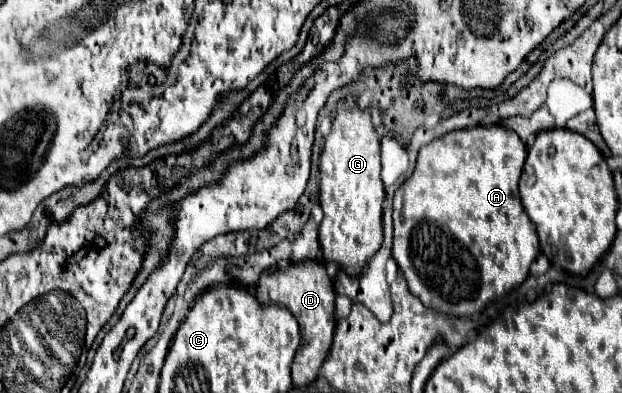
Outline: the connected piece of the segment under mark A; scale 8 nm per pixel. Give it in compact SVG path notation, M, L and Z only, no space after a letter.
M473 126L473 128L451 130L451 132L435 138L435 140L431 140L429 144L425 144L419 150L417 166L415 166L413 174L399 186L399 190L395 192L395 198L393 198L393 226L395 226L393 258L397 260L401 272L405 274L411 292L415 296L419 296L419 300L423 300L423 304L427 304L427 308L435 308L437 312L453 316L453 318L469 318L473 314L483 312L485 306L489 302L493 302L495 298L507 294L509 290L513 290L515 286L525 282L525 278L529 274L529 266L537 258L537 252L539 252L539 240L537 240L535 226L531 224L529 216L525 214L525 210L521 206L519 188L517 188L519 176L523 172L525 158L527 158L525 144L519 140L519 136L515 136L515 132L511 132L503 126Z

